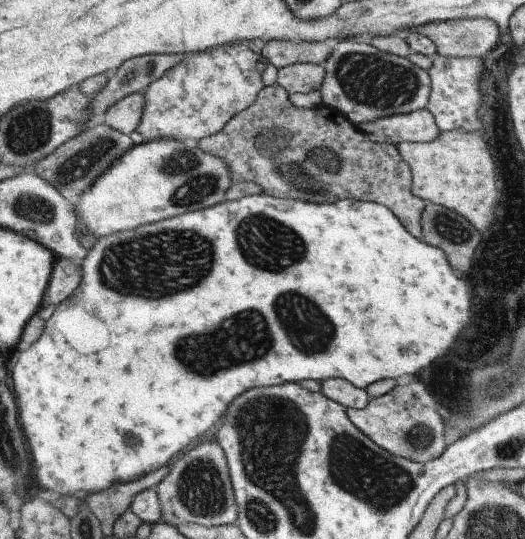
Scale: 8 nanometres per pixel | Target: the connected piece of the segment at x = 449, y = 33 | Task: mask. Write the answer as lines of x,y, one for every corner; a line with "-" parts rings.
487,18
433,22
417,29
408,30
427,34
443,57
480,57
487,55
500,43
497,24

